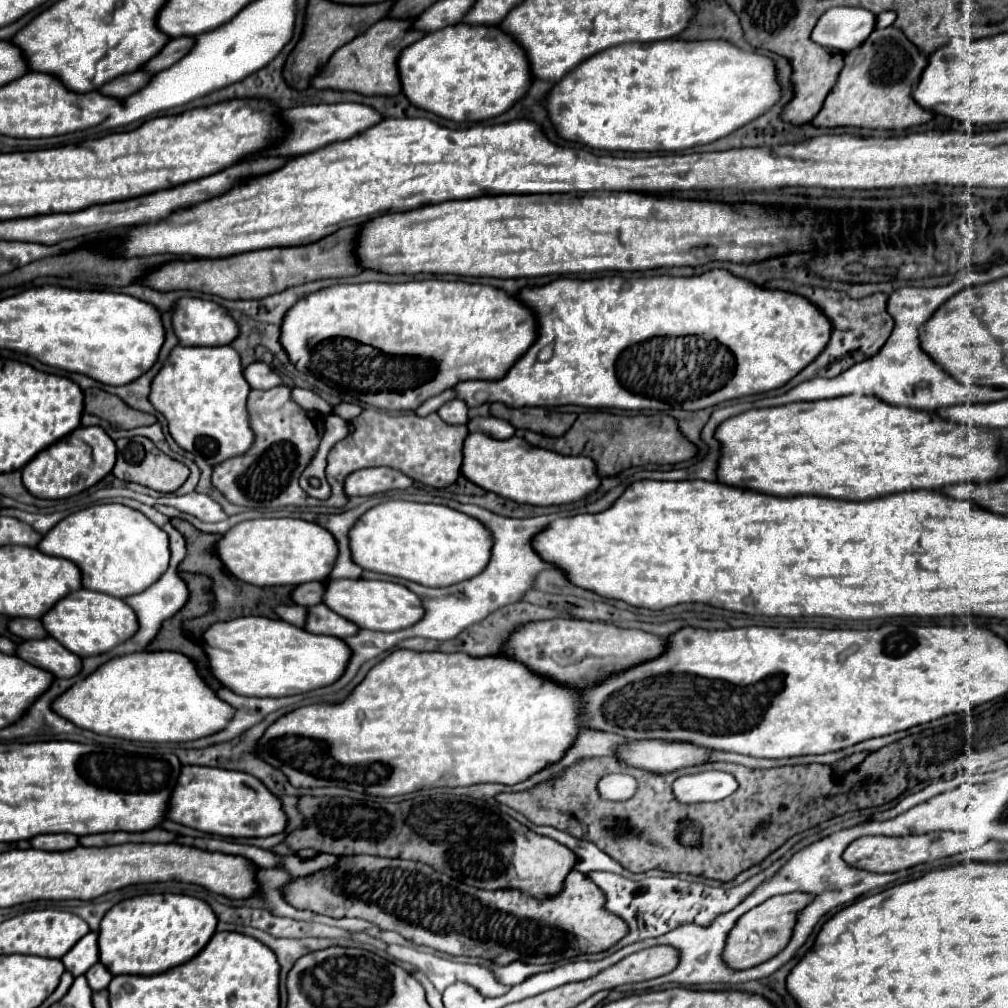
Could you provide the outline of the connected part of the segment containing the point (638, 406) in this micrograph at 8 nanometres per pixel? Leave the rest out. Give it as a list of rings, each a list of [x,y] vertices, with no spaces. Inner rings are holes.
[[[710,269],[702,275],[692,275],[692,277],[638,277],[638,279],[626,279],[626,277],[596,277],[596,279],[556,279],[544,287],[526,287],[522,289],[522,301],[536,311],[538,321],[540,321],[540,333],[536,343],[520,357],[514,367],[506,373],[506,377],[498,381],[462,381],[454,385],[452,389],[424,401],[414,413],[420,417],[426,417],[430,413],[436,413],[440,405],[452,399],[462,399],[468,407],[478,407],[484,403],[494,403],[500,401],[508,407],[560,407],[560,405],[580,405],[588,409],[626,409],[626,411],[642,411],[642,409],[654,409],[654,411],[664,411],[664,409],[686,409],[686,411],[700,411],[706,407],[714,407],[722,401],[746,397],[746,395],[758,395],[766,393],[772,389],[778,389],[786,385],[794,375],[798,375],[806,365],[820,355],[824,345],[828,345],[830,339],[830,325],[828,319],[824,319],[824,311],[820,307],[812,305],[808,299],[802,295],[790,293],[790,291],[780,291],[780,289],[764,289],[758,287],[756,283],[736,277],[728,273],[726,269]],[[546,345],[554,347],[554,355],[548,361],[538,361],[538,351]]]

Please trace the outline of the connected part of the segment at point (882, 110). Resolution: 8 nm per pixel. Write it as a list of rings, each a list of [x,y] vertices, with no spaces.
[[[896,27],[874,29],[872,35],[860,47],[846,53],[844,67],[838,75],[838,81],[828,93],[820,113],[812,119],[812,125],[814,127],[862,127],[862,129],[908,129],[908,127],[916,127],[930,121],[934,115],[922,109],[912,99],[912,89],[916,87],[926,65],[928,65],[928,59],[918,51],[914,43],[906,39],[906,35],[900,29]]]

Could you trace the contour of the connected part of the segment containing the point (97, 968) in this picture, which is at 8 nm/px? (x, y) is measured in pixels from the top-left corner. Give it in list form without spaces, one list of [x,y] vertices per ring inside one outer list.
[[[96,963],[94,967],[90,967],[90,971],[86,973],[86,979],[88,979],[88,985],[92,987],[92,991],[102,991],[108,987],[108,983],[112,981],[112,973],[102,965],[102,963]]]

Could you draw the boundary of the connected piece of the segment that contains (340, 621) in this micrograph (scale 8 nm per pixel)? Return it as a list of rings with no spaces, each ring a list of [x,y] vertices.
[[[318,603],[316,607],[308,609],[304,629],[310,631],[310,633],[332,635],[332,637],[340,637],[340,639],[348,637],[348,635],[354,635],[358,631],[358,627],[354,623],[350,623],[348,619],[330,611],[324,603]]]

